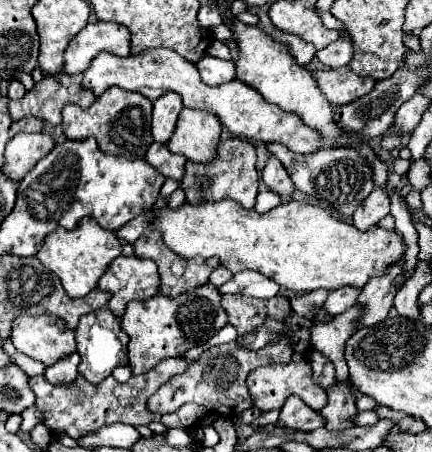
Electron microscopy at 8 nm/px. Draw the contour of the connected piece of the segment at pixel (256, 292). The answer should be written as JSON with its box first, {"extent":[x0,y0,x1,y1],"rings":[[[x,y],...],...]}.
{"extent":[220,271,280,299],"rings":[[[240,271],[220,289],[224,293],[242,293],[242,295],[258,297],[258,299],[272,299],[280,291],[278,283],[266,279],[264,275],[258,275],[256,271]]]}

